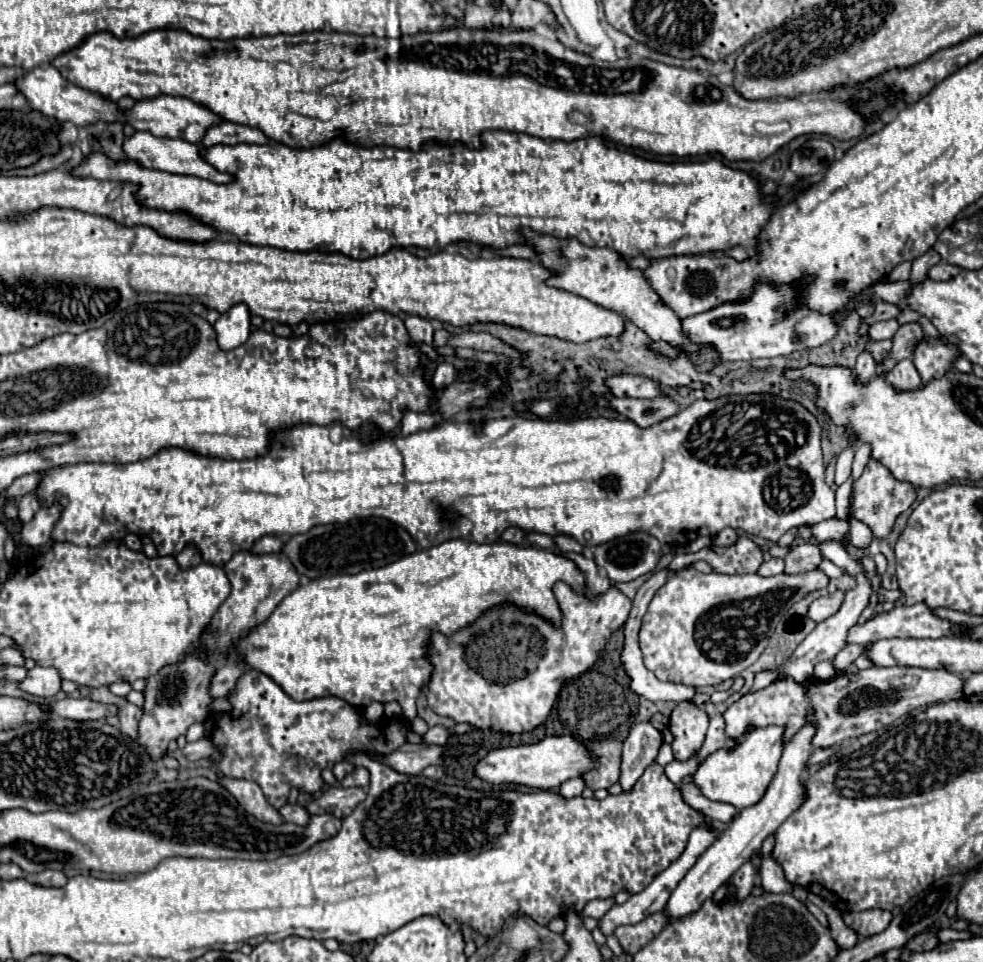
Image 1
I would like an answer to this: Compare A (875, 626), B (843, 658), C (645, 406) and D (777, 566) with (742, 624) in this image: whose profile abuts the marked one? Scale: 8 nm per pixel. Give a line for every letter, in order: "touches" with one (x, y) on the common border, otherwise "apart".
A: apart
B: apart
C: apart
D: touches (768, 576)

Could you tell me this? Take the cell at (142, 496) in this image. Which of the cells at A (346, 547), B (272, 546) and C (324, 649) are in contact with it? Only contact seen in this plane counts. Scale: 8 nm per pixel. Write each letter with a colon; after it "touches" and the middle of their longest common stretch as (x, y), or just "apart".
A: touches (362, 516)
B: touches (265, 536)
C: touches (456, 539)

